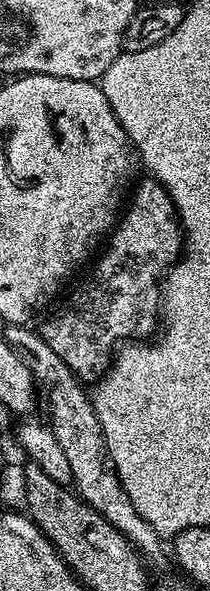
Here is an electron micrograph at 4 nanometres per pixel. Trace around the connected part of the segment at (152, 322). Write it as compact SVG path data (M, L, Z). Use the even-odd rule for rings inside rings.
M145 177L139 183L136 184L119 222L108 236L107 246L100 252L101 260L99 255L92 264L93 276L74 293L73 307L63 308L58 315L51 316L39 327L39 333L45 338L47 345L51 345L51 349L55 349L59 357L63 357L65 364L85 385L96 384L104 376L111 366L111 356L115 348L122 341L145 341L152 336L149 334L156 329L157 313L159 317L163 307L163 280L169 268L183 254L183 228L177 217L177 206L167 189L152 177Z

